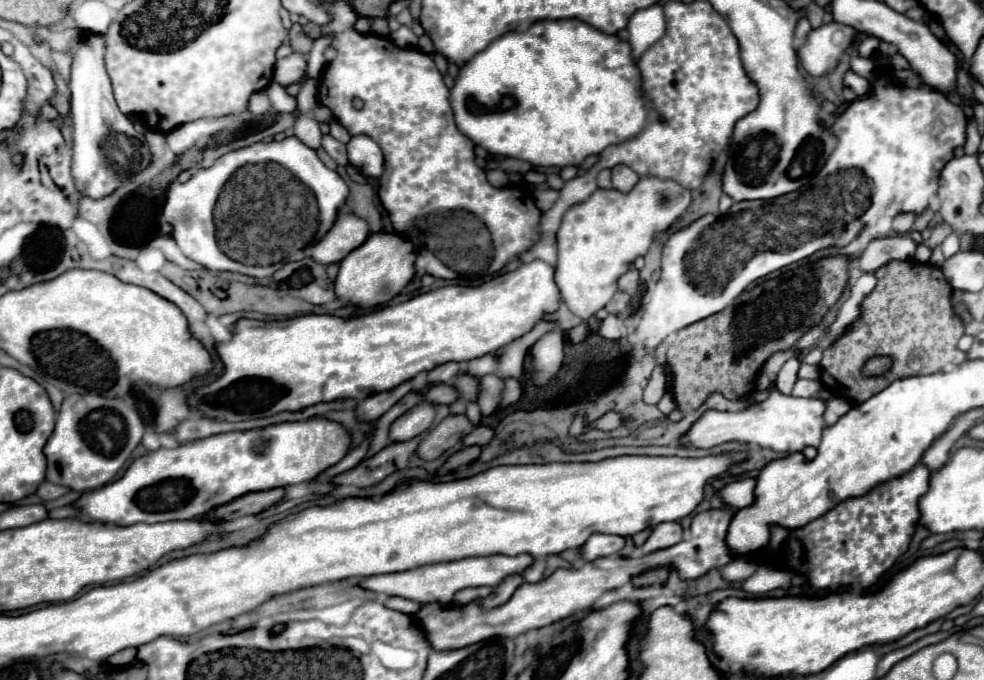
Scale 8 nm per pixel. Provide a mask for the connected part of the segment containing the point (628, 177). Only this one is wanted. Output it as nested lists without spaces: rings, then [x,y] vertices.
[[[624,164],[612,168],[612,184],[620,192],[630,192],[636,186],[638,180],[640,180],[640,176],[632,168],[628,168]]]

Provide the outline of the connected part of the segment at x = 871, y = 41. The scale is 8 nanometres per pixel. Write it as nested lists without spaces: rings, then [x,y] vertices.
[[[866,36],[866,38],[860,42],[860,46],[858,46],[860,56],[864,56],[864,58],[874,58],[874,56],[878,54],[878,44],[880,44],[880,40],[878,40],[876,36]]]

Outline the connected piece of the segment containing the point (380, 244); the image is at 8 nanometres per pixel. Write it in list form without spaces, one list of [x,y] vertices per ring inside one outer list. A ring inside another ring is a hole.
[[[370,234],[370,238],[360,248],[356,248],[356,252],[350,252],[340,262],[340,272],[334,280],[336,296],[346,306],[354,308],[374,308],[378,304],[390,302],[412,280],[416,260],[414,256],[414,246],[398,234]]]

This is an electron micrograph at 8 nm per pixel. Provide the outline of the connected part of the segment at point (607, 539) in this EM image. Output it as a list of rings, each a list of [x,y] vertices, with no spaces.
[[[592,534],[588,542],[580,548],[584,560],[596,560],[600,556],[614,556],[624,548],[626,540],[612,534]]]

